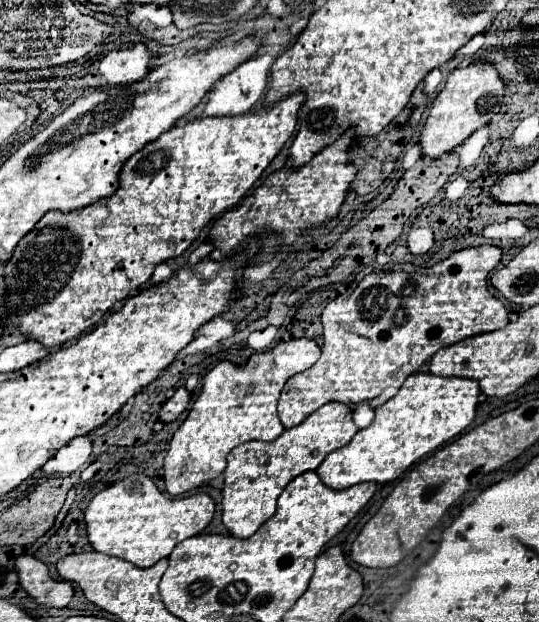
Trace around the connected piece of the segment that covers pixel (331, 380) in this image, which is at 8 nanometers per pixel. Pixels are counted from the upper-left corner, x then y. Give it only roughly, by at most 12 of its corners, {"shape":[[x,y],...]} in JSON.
{"shape":[[501,250],[371,272],[321,314],[285,428],[385,402],[437,350],[507,326]]}

